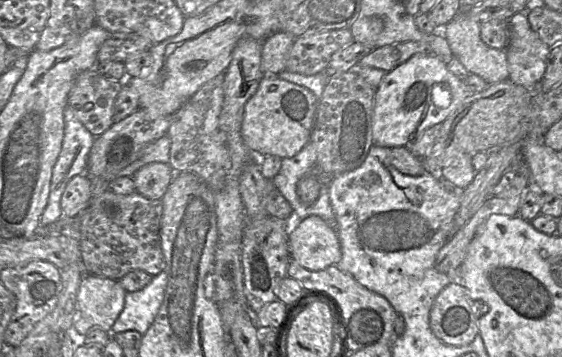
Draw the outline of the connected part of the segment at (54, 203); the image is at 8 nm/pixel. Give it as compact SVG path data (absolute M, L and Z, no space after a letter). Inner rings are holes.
M70 107L64 110L64 123L62 147L52 170L50 193L40 225L48 225L63 216L61 196L72 177L86 173L88 154L95 140Z

